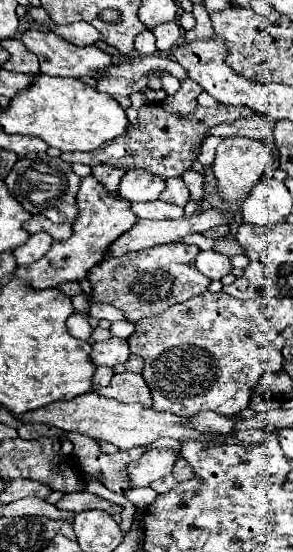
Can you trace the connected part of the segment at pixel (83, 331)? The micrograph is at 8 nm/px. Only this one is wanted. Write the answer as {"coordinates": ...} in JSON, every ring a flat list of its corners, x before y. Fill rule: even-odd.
{"coordinates":[[73,313,69,319,67,319,67,329,75,335,75,337,87,337,91,335,91,325,87,323,87,317,85,315,79,315,79,313]]}

